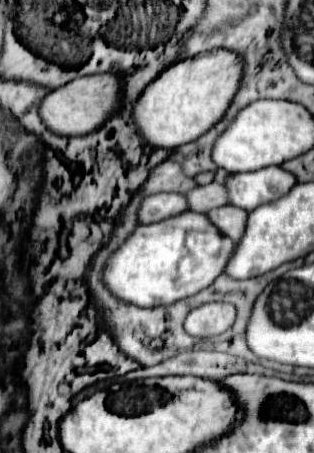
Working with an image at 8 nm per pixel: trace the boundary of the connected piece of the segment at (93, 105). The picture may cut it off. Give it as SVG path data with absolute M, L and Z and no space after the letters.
M106 72L106 74L92 74L92 76L76 78L64 86L52 90L40 104L40 116L44 118L48 128L54 130L56 134L82 136L82 134L90 134L90 130L96 130L98 126L102 126L102 122L106 122L106 118L112 118L114 114L118 114L120 108L122 108L122 78L118 74Z

